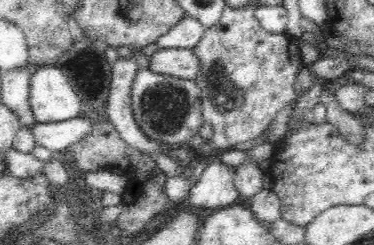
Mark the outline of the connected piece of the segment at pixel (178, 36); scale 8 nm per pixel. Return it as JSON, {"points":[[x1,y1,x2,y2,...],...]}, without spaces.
{"points":[[185,16,171,31,160,36,156,44,160,48,193,49,200,43,205,29,196,18]]}

